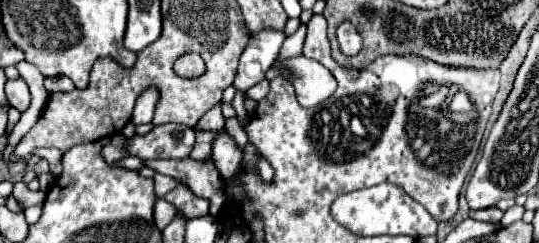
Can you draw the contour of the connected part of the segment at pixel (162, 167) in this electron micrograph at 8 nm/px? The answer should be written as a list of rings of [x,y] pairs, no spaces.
[[[179,158],[179,160],[149,160],[143,164],[159,174],[169,174],[177,178],[181,184],[189,186],[189,190],[195,196],[207,198],[211,202],[209,214],[215,218],[219,218],[223,214],[225,204],[229,204],[229,198],[219,190],[221,176],[211,160],[197,162],[191,158]]]

